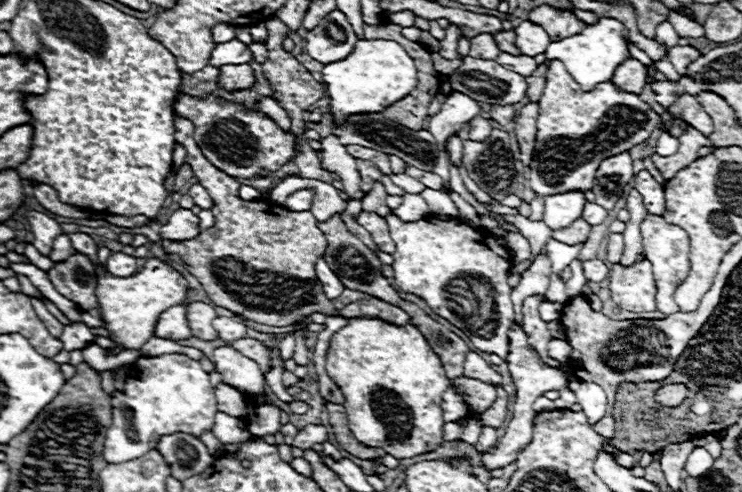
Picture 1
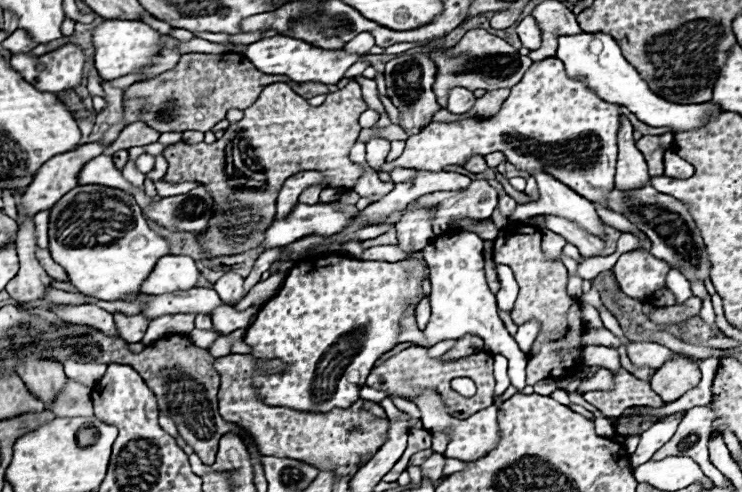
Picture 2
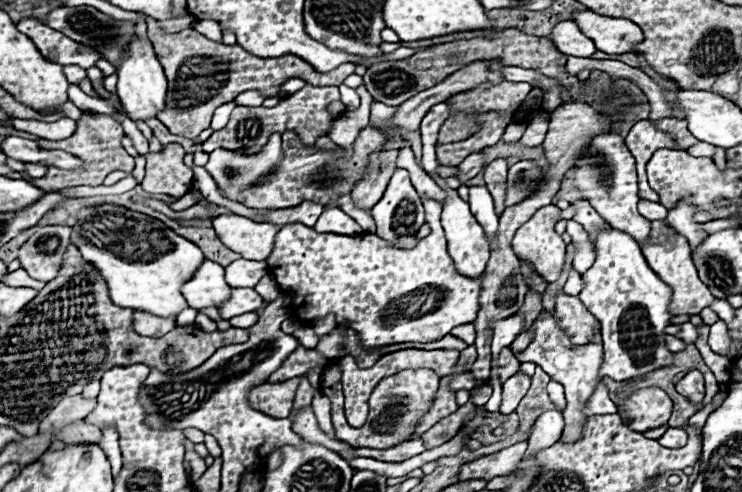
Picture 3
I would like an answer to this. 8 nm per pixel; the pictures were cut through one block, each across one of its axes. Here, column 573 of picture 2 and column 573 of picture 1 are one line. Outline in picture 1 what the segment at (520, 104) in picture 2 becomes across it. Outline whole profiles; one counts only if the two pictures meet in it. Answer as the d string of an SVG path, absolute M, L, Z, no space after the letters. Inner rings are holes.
M552 60L546 74L546 88L538 100L538 134L536 156L530 164L530 188L540 196L552 196L568 190L592 190L600 162L612 154L628 152L636 144L648 140L654 128L660 126L660 116L638 98L624 92L614 82L598 84L586 92L568 74L560 60ZM570 138L570 140L554 140Z

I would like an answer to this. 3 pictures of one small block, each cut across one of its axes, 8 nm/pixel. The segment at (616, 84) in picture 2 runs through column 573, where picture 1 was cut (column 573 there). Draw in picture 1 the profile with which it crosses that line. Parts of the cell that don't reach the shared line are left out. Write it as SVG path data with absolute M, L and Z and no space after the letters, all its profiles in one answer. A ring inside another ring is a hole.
M600 18L596 24L586 26L580 34L552 42L544 54L548 60L562 60L566 64L568 72L572 74L572 78L584 90L592 90L592 86L596 86L600 82L608 82L612 78L614 70L620 66L620 62L630 58L628 38L630 38L630 32L620 20Z

